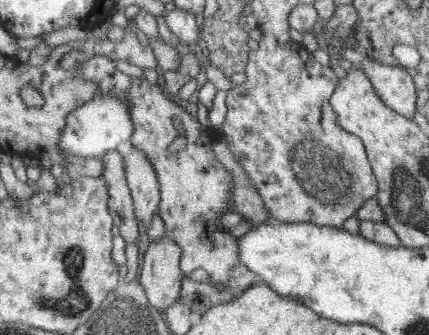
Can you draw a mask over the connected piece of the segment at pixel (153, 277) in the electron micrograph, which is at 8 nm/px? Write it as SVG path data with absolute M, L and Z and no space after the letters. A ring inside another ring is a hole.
M166 235L156 243L150 243L145 253L140 282L151 305L163 314L183 295L183 255L184 249Z

